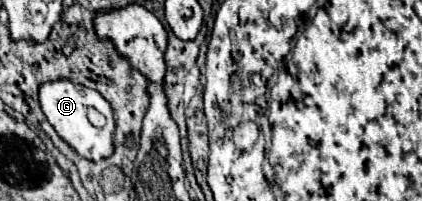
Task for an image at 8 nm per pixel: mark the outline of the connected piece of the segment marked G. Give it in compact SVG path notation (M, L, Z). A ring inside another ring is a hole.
M55 79L45 81L39 85L39 103L47 117L47 121L53 125L53 129L85 159L99 161L113 151L113 131L115 131L115 119L111 105L93 89L87 89L83 85L77 85L69 79ZM87 107L95 107L99 113L105 115L105 125L95 127L87 119Z

